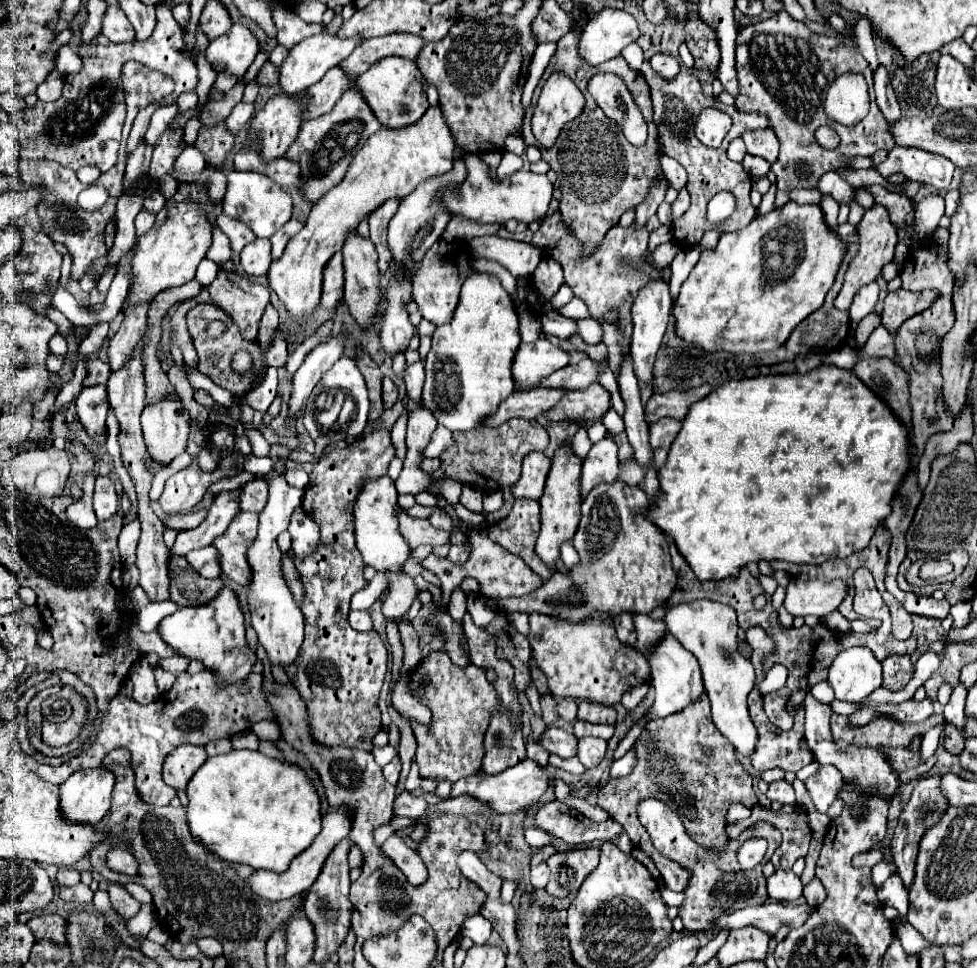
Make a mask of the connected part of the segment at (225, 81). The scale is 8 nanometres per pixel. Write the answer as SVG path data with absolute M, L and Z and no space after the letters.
M222 71L218 74L217 79L212 87L226 94L231 88L233 88L236 82L236 77L233 77L232 75L229 75L227 73L223 73Z

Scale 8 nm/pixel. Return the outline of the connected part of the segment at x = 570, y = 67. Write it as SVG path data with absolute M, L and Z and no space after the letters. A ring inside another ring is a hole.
M583 27L573 29L571 33L567 33L559 41L559 49L557 49L555 57L551 59L549 67L545 69L541 81L537 83L535 93L533 93L533 101L529 105L529 111L525 113L525 119L523 119L523 141L527 145L535 145L537 143L535 137L531 135L531 113L533 113L531 109L535 107L537 97L541 93L541 87L547 81L549 73L561 71L561 73L569 75L569 79L583 91L583 95L587 99L585 111L561 131L561 135L559 135L559 139L555 141L553 147L541 151L541 157L551 165L551 169L557 173L557 179L561 181L561 193L563 193L563 197L561 197L559 211L561 211L563 223L571 229L571 233L575 237L579 237L579 241L583 241L583 253L589 255L589 253L593 253L593 251L599 249L603 237L607 235L607 231L613 225L617 225L619 217L627 209L637 207L645 199L645 195L649 193L651 183L655 183L655 177L659 173L659 157L657 157L657 125L653 123L653 105L651 105L649 85L647 85L645 77L641 73L629 69L629 65L623 61L623 57L620 55L607 61L601 67L591 67L591 65L579 61L577 41L579 41L581 31L583 31ZM606 65L608 71L615 73L617 77L621 77L625 81L629 93L633 95L635 105L643 113L643 119L645 119L645 123L649 127L647 141L641 147L631 145L621 135L619 127L611 119L607 119L603 115L603 111L599 109L599 105L587 93L589 79L595 73L603 71Z

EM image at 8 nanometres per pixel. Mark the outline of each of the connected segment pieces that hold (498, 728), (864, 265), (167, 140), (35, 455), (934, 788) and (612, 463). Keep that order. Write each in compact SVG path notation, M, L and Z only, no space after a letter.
M495 715L485 733L485 773L501 773L525 759L525 741L521 731L511 725L507 715Z
M873 205L873 209L865 211L861 223L857 225L857 235L859 235L859 251L857 255L851 259L849 263L849 269L845 273L845 283L843 283L843 289L839 293L839 297L835 299L835 307L841 309L841 311L849 311L851 303L853 303L853 297L857 295L857 291L875 281L883 269L883 265L887 265L891 259L893 259L893 251L895 251L895 245L897 245L897 229L895 225L889 221L889 213L885 207L881 205Z
M198 103L194 108L177 115L167 129L163 131L163 135L157 139L157 145L153 149L153 159L151 159L151 169L149 169L149 177L151 179L161 179L175 163L177 155L183 151L183 129L185 123L195 117L199 113L201 105Z
M55 447L47 451L37 451L37 449L21 451L9 461L9 471L19 491L27 495L35 495L35 497L59 497L69 475L69 455Z
M931 775L917 783L917 787L911 793L911 799L901 809L899 823L897 823L893 841L891 841L891 853L893 853L893 861L897 863L897 873L901 875L903 883L907 887L911 887L913 877L915 877L915 859L917 859L917 849L919 849L921 837L927 833L927 829L937 825L939 819L943 817L943 813L949 809L947 797L943 797L943 793L939 793L939 777L941 775Z
M601 439L597 441L589 455L583 459L583 471L581 471L581 499L587 497L587 493L607 481L615 481L619 473L619 459L617 459L617 445L613 439Z

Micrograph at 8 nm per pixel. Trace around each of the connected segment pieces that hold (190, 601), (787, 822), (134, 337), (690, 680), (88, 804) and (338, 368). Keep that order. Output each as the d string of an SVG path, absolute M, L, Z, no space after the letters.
M171 555L169 561L169 579L171 579L171 599L179 607L195 607L203 603L211 603L211 599L223 587L221 579L205 579L191 565L185 557Z
M757 803L751 809L751 817L743 819L743 821L737 821L737 823L729 823L727 833L729 833L731 839L737 839L745 829L749 829L751 825L755 825L759 821L771 823L783 835L783 843L777 847L777 851L771 857L771 863L775 865L775 869L791 869L793 863L799 857L807 855L809 841L811 841L811 831L809 831L809 825L807 825L807 815L801 807L783 805L775 813L775 811L765 809Z
M149 303L123 309L125 321L121 323L119 331L115 333L115 337L111 337L107 345L107 357L109 357L107 363L111 365L111 371L119 369L119 365L123 365L123 361L127 361L127 357L131 357L131 353L135 353L135 349L139 347L145 335L147 309Z
M669 633L663 637L663 641L659 645L655 645L651 649L651 657L649 657L649 665L651 665L651 675L653 675L653 687L655 687L655 703L653 707L649 709L647 715L643 715L631 729L629 733L619 741L617 749L615 749L615 755L613 755L613 761L621 759L629 747L637 741L637 737L641 735L641 729L651 721L651 719L663 719L667 715L673 715L673 713L679 713L683 711L687 705L695 703L703 693L705 693L705 687L703 687L703 679L701 679L701 671L699 671L699 663L695 661L695 657L683 649L683 645L679 645L679 641L675 637L671 637Z
M103 767L75 771L59 789L59 811L71 823L99 823L109 813L115 775Z
M341 357L327 373L323 373L319 385L321 389L343 389L353 397L357 411L355 411L355 417L347 423L347 433L349 435L361 433L367 425L363 421L367 419L367 413L369 413L369 399L367 399L363 377L355 361L351 357Z

